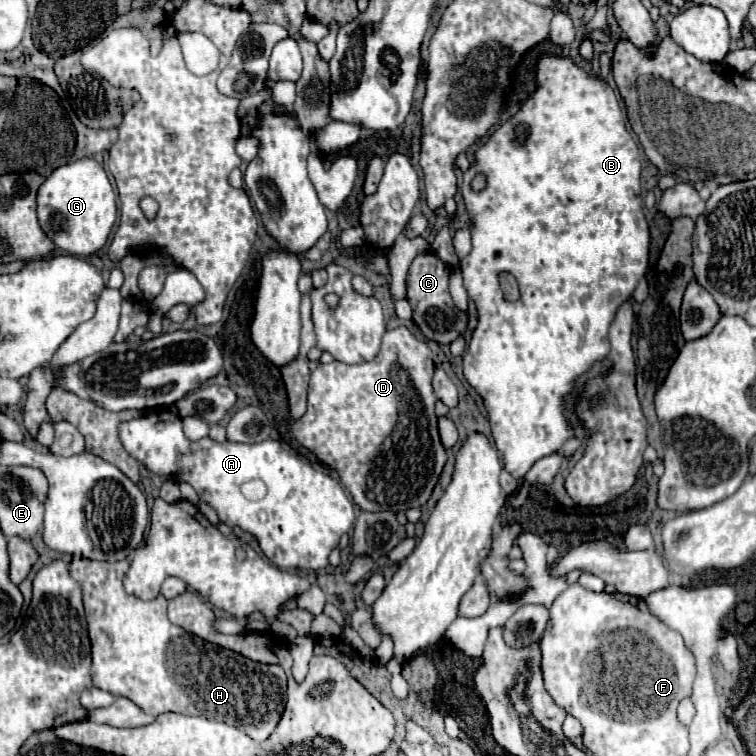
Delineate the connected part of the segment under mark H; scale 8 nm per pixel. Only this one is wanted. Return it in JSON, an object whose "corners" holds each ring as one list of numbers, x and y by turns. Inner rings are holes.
{"corners":[[75,558,69,566,71,576,83,590,93,656,93,684,115,696,133,700,153,716,165,712,205,716,245,730,257,742,267,740,285,710,287,676,283,668,253,662,171,624,165,596,139,600,125,592,123,572,127,568,127,560,99,562,89,558],[173,638,185,638,185,642,171,648,169,642]]}

